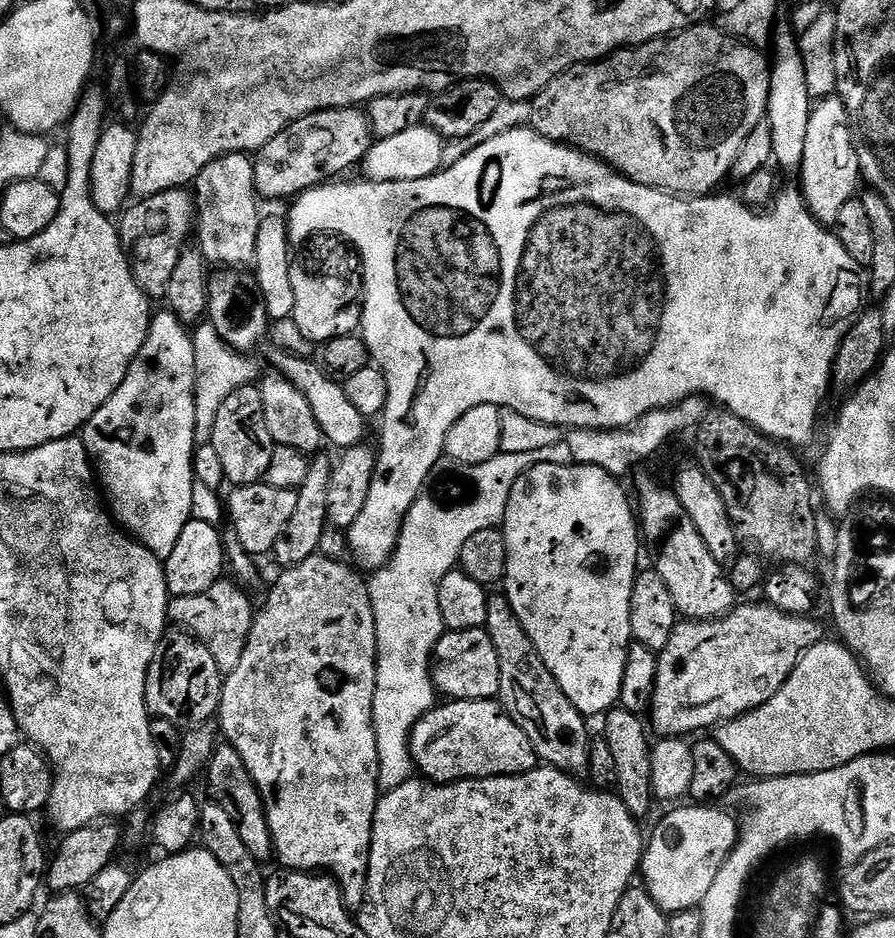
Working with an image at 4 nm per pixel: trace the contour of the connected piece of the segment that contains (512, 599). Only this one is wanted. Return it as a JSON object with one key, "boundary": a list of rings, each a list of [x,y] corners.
{"boundary":[[[574,463],[566,466],[539,464],[526,470],[526,474],[522,474],[522,478],[518,478],[518,482],[514,482],[514,490],[510,490],[510,498],[502,525],[506,544],[506,568],[502,581],[503,595],[507,596],[509,606],[512,607],[518,622],[524,627],[530,642],[534,642],[534,650],[538,650],[546,670],[550,670],[550,674],[554,674],[562,694],[566,694],[566,698],[570,698],[572,705],[585,718],[603,717],[617,707],[622,690],[622,678],[628,661],[628,649],[633,643],[630,630],[630,598],[638,575],[636,563],[640,560],[642,533],[638,527],[638,516],[634,511],[633,501],[632,504],[628,501],[628,496],[620,484],[623,483],[617,477],[606,474],[604,470],[596,466]]]}

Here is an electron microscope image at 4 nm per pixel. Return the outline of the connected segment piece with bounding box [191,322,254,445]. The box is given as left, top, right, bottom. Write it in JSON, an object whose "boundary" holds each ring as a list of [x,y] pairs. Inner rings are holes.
{"boundary":[[[207,322],[195,325],[191,333],[194,346],[194,370],[196,381],[194,382],[194,426],[196,427],[197,445],[207,444],[214,430],[214,422],[217,421],[218,410],[230,394],[244,385],[251,385],[252,356],[238,352],[235,348],[229,348],[223,338],[214,330],[214,326]]]}

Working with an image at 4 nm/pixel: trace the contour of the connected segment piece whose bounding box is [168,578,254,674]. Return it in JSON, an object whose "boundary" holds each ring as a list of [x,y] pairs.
{"boundary":[[[221,578],[202,594],[178,596],[168,601],[169,621],[177,629],[189,632],[201,640],[224,674],[238,666],[252,629],[254,607],[252,608],[252,600],[247,594],[249,593],[236,580]]]}

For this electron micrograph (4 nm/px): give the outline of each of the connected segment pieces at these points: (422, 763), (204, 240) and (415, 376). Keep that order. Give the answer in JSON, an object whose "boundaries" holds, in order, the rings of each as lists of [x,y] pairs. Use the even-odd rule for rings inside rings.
{"boundaries":[[[[495,699],[441,703],[412,727],[408,749],[415,771],[433,784],[485,780],[491,776],[517,776],[538,764],[530,738],[522,734]]],[[[235,152],[210,162],[194,181],[194,199],[194,240],[197,240],[195,243],[205,261],[220,270],[240,270],[245,267],[243,264],[251,265],[262,219],[261,201],[254,182],[253,157],[247,152]]],[[[530,126],[527,128],[515,128],[506,134],[498,134],[498,138],[490,138],[490,142],[482,142],[482,146],[478,146],[478,150],[470,150],[470,154],[466,154],[466,158],[451,161],[443,170],[439,170],[430,177],[422,178],[420,181],[378,182],[376,184],[374,181],[365,178],[358,180],[357,184],[329,182],[319,184],[316,188],[308,188],[291,201],[292,209],[286,212],[286,219],[288,236],[296,236],[296,240],[300,240],[300,236],[308,236],[308,232],[312,232],[315,228],[333,228],[335,232],[344,232],[344,236],[352,236],[352,240],[356,240],[356,249],[360,251],[364,300],[362,299],[358,332],[366,342],[371,363],[384,375],[385,386],[388,391],[388,397],[385,400],[382,413],[382,421],[384,420],[384,449],[381,447],[376,454],[376,469],[374,470],[374,478],[370,482],[370,490],[366,494],[366,506],[362,506],[362,514],[358,514],[358,518],[354,518],[352,525],[346,529],[347,551],[350,553],[351,563],[361,573],[371,574],[377,572],[380,568],[386,567],[388,561],[392,559],[392,551],[396,549],[396,540],[400,536],[404,516],[418,498],[418,494],[422,490],[430,470],[435,464],[441,463],[444,456],[445,434],[450,430],[450,426],[454,426],[454,422],[458,422],[458,418],[462,418],[462,414],[466,414],[466,410],[474,410],[474,406],[489,404],[501,410],[517,412],[534,422],[552,424],[555,428],[565,430],[584,428],[590,431],[614,432],[631,428],[643,416],[655,411],[656,408],[675,408],[677,404],[681,404],[686,398],[702,396],[712,402],[717,400],[716,404],[721,409],[727,409],[738,419],[742,419],[752,428],[756,428],[762,435],[783,445],[808,444],[815,438],[816,419],[820,416],[820,403],[823,402],[828,388],[830,389],[832,366],[834,358],[837,356],[838,346],[841,344],[845,334],[852,328],[853,320],[860,314],[864,305],[862,305],[862,282],[857,274],[860,266],[854,262],[850,254],[846,253],[846,248],[842,246],[842,242],[838,242],[835,231],[829,230],[825,225],[818,223],[810,214],[810,210],[804,201],[803,192],[795,187],[786,189],[784,193],[781,191],[767,210],[750,208],[735,195],[732,197],[709,194],[691,198],[674,196],[671,192],[659,192],[656,188],[647,188],[641,184],[635,184],[634,181],[613,172],[608,165],[603,164],[600,160],[595,160],[592,156],[585,156],[578,149],[569,148],[566,144],[555,144],[552,140],[545,139],[544,136],[538,135]]]]}

